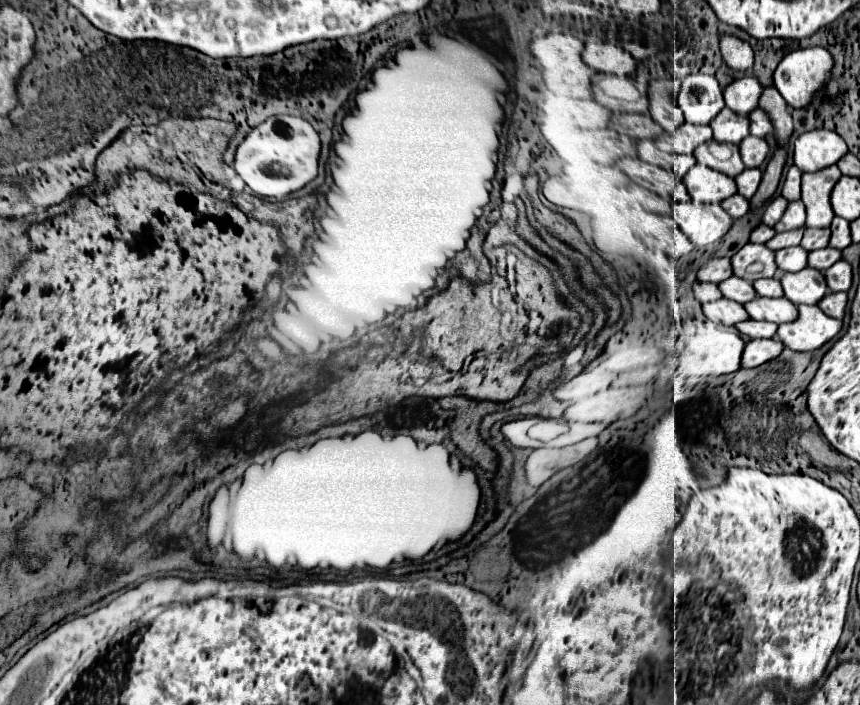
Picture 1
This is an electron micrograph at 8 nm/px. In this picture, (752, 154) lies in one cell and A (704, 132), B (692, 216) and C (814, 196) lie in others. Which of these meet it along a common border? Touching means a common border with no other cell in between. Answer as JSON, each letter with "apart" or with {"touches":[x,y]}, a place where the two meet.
{"A":"apart","B":"apart","C":"apart"}

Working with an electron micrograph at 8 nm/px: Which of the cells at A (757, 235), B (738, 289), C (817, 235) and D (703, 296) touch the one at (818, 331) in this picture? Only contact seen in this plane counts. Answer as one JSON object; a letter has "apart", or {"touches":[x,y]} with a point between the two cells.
{"A":"apart","B":"apart","C":"apart","D":"apart"}

